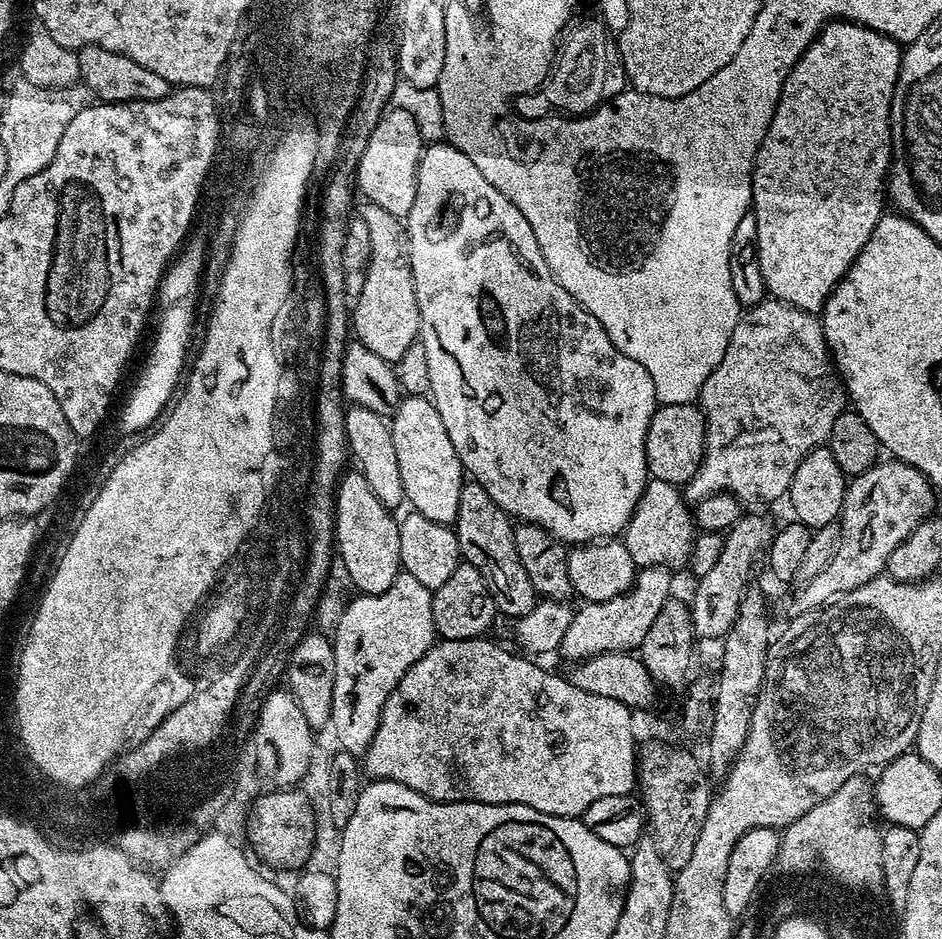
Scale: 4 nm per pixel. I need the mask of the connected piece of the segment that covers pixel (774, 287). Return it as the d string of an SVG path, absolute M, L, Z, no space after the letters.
M833 20L824 25L817 34L816 40L802 54L800 61L793 66L786 82L780 91L778 106L770 118L770 126L766 130L766 138L762 138L762 146L756 155L752 167L752 207L750 214L758 222L758 242L756 257L762 270L764 286L769 297L793 304L803 312L819 313L829 294L836 289L836 284L850 270L854 258L870 242L870 234L874 234L874 226L878 226L881 216L886 212L886 181L888 167L892 164L891 155L885 154L892 142L892 99L900 73L902 45L891 36L883 36L880 32L870 30L861 24L852 24L848 20Z

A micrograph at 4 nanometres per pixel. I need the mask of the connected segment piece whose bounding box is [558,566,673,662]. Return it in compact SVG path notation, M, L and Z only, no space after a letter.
M662 566L642 568L637 571L628 592L609 601L581 603L581 608L577 607L572 613L570 626L566 626L566 634L558 649L559 655L564 655L568 662L579 662L597 656L600 652L632 652L639 649L654 618L657 618L664 603L673 595L672 576L673 573Z

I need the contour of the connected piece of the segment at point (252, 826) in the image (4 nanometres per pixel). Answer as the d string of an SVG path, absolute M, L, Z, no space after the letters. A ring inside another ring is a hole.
M268 790L265 796L257 795L250 805L246 821L248 844L252 847L251 855L261 865L264 863L265 869L277 868L280 872L296 874L312 856L316 844L316 812L307 794L296 791L300 790Z

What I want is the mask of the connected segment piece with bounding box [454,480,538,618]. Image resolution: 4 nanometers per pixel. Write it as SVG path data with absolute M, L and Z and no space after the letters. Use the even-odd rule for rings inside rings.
M467 481L462 488L454 527L463 561L474 565L485 575L489 587L493 590L499 615L519 618L530 614L538 603L538 597L526 570L523 569L517 547L514 546L511 517L476 481Z

